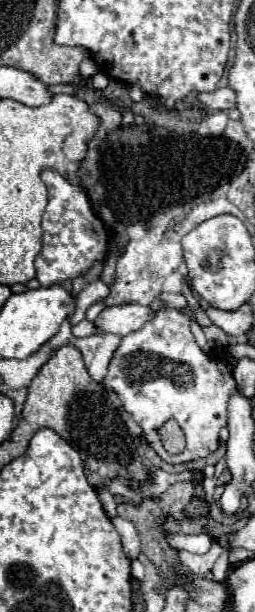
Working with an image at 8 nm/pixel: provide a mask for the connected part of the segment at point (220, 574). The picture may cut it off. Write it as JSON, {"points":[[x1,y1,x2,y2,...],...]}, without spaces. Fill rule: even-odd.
{"points":[[224,547,224,553,216,559,216,563,214,563,214,567,212,567,212,579,218,581,218,583,224,583,224,581,226,581,226,575,228,575,228,569,230,569,228,553,230,553,230,549]]}

